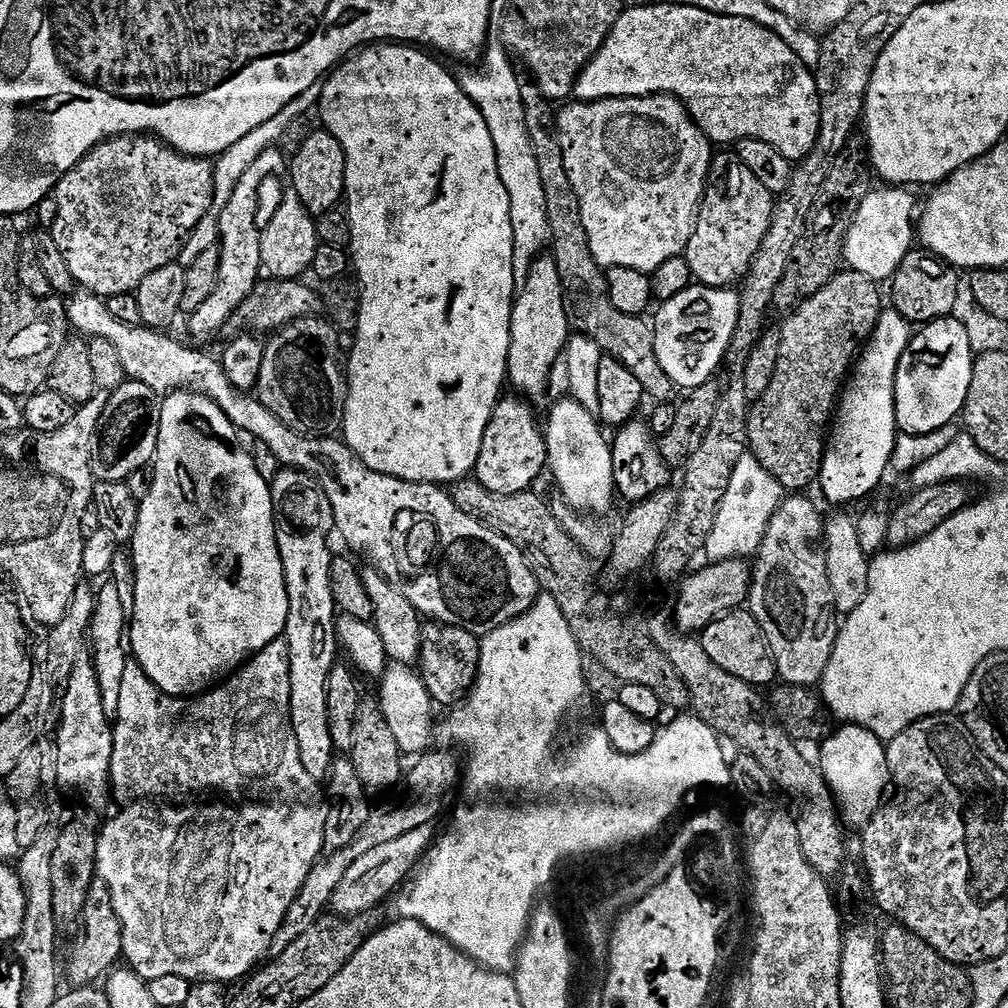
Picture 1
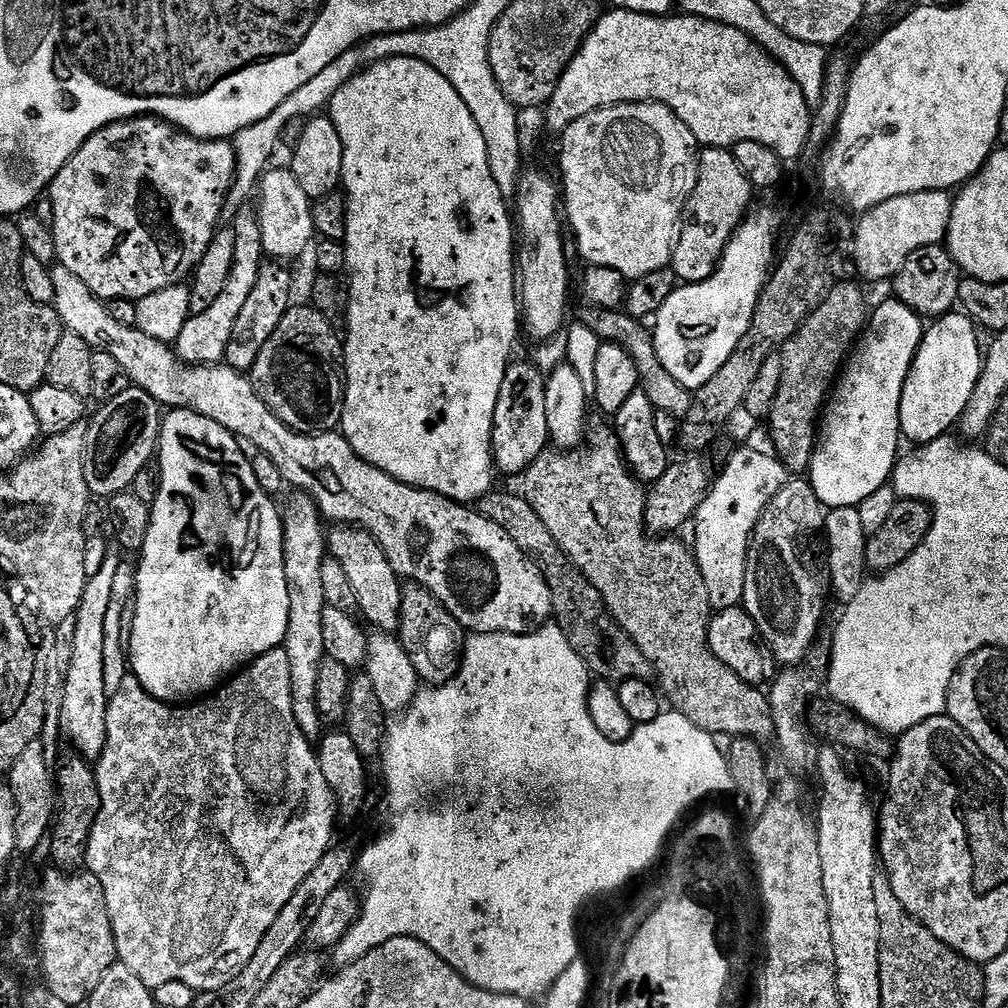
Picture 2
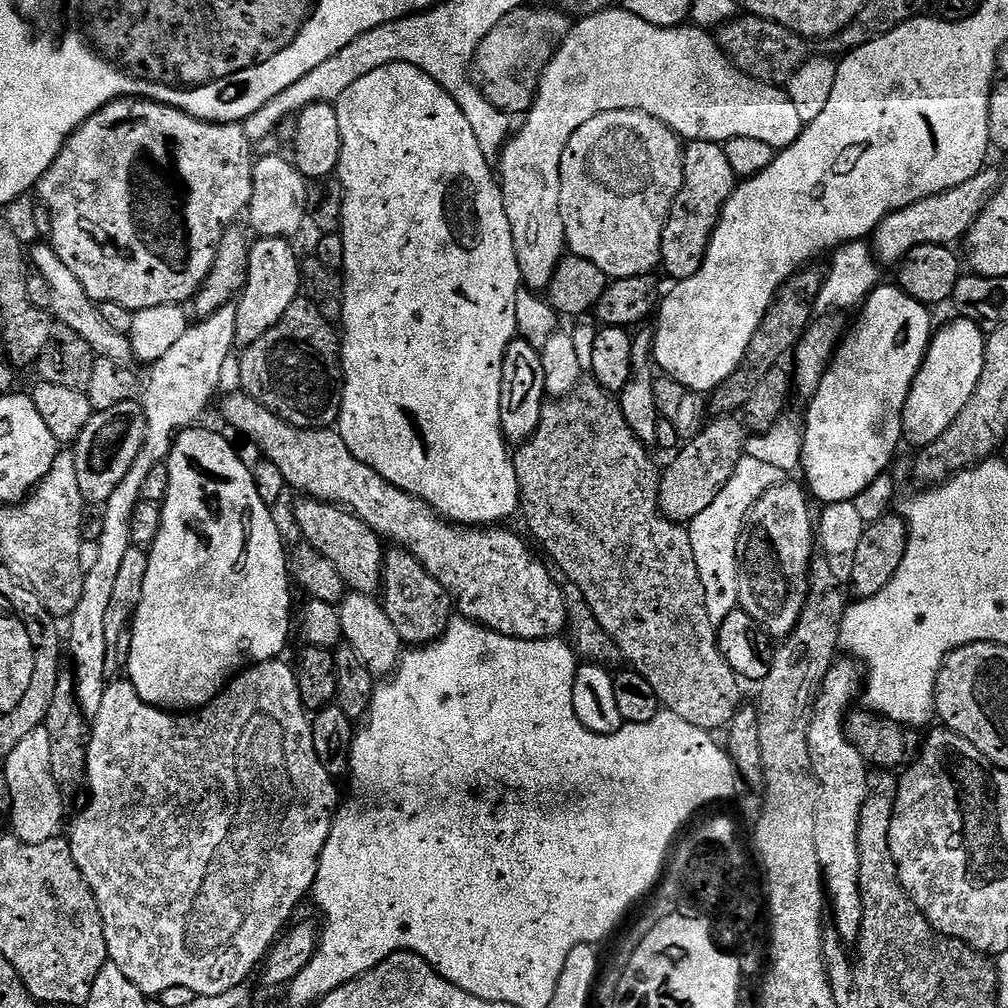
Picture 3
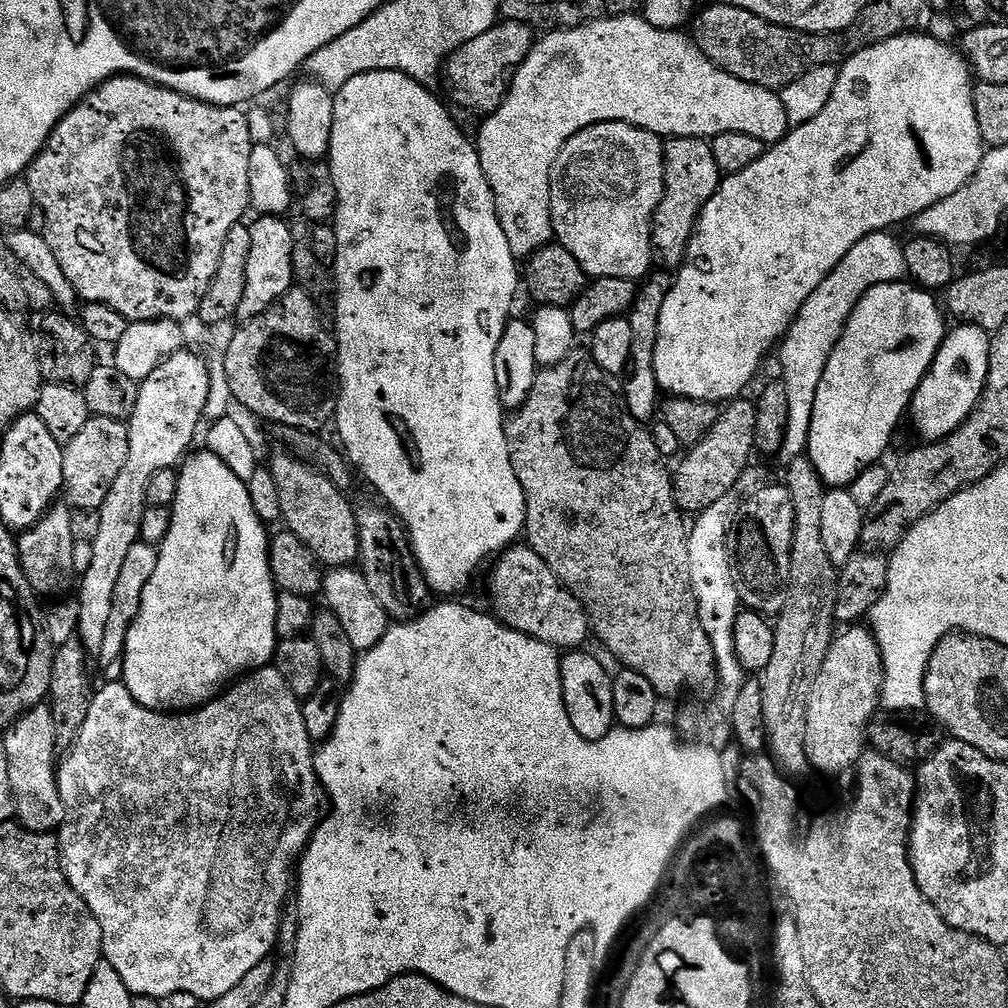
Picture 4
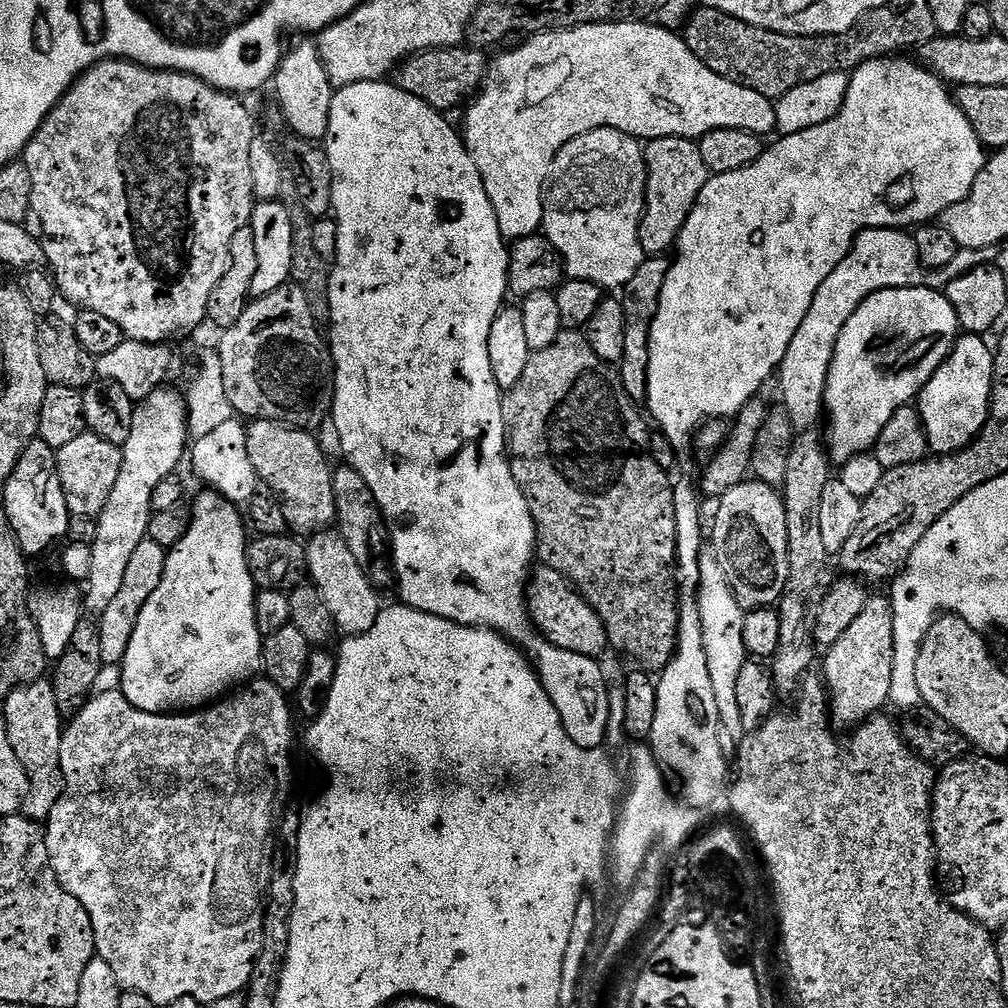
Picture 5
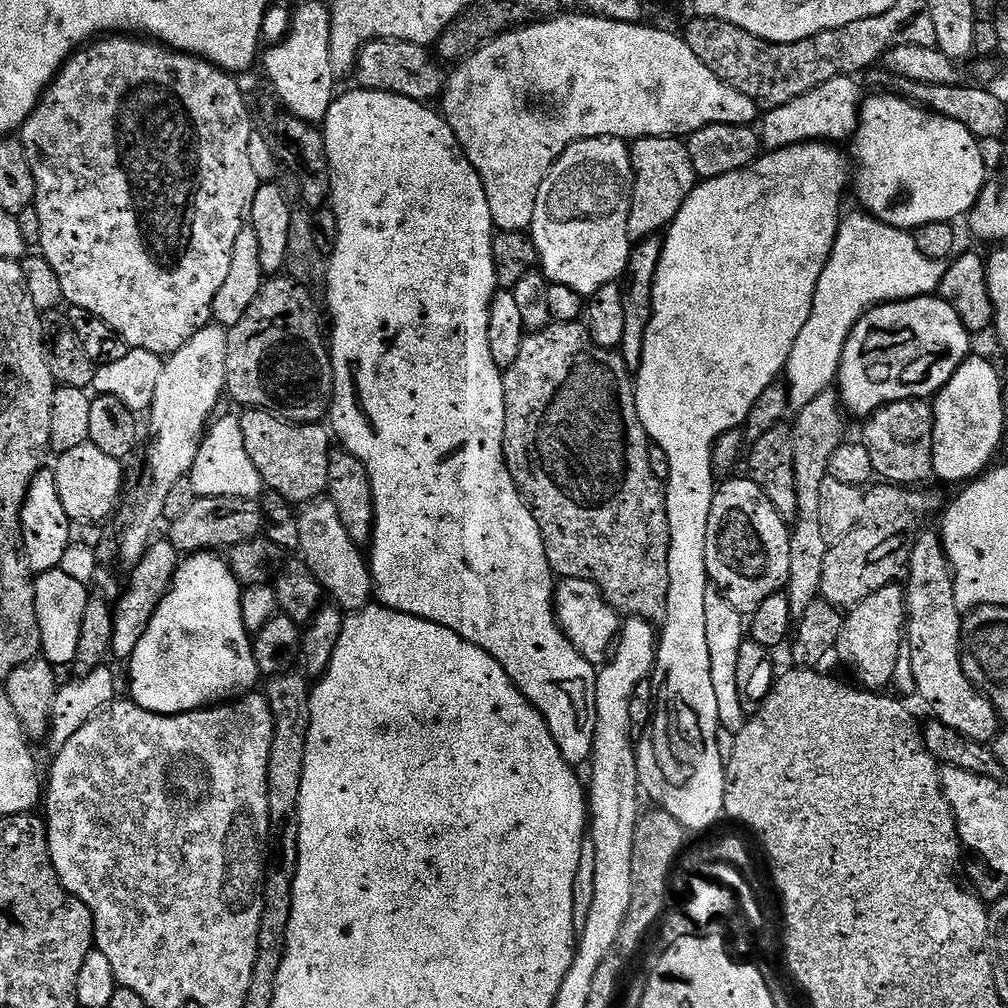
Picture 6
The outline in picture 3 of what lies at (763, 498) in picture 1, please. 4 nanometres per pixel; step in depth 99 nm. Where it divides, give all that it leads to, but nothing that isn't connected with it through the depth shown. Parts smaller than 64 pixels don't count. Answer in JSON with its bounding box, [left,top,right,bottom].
[688,454,786,626]

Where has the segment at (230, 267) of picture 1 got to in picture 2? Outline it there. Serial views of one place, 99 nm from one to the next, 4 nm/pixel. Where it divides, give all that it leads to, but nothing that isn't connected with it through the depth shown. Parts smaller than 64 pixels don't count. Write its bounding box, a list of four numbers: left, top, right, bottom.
[174,210,265,364]

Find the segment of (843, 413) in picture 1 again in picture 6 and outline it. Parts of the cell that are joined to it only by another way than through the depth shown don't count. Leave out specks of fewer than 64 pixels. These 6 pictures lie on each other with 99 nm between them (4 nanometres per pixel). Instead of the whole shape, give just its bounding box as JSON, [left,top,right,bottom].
[838,294,973,418]

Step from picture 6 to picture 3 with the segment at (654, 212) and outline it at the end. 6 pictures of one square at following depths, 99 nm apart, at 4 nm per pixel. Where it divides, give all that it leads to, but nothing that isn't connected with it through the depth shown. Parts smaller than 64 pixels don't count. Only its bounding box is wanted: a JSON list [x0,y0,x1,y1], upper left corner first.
[660,140,738,282]

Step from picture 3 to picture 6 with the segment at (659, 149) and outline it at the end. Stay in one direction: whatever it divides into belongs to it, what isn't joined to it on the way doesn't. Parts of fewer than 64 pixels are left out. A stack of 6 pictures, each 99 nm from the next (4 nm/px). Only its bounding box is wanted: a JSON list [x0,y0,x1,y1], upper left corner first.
[530,136,634,298]

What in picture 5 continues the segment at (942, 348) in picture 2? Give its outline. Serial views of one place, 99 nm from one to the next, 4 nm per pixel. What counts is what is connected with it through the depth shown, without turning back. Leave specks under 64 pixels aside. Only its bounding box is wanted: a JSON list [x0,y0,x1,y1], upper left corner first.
[918,334,996,456]

